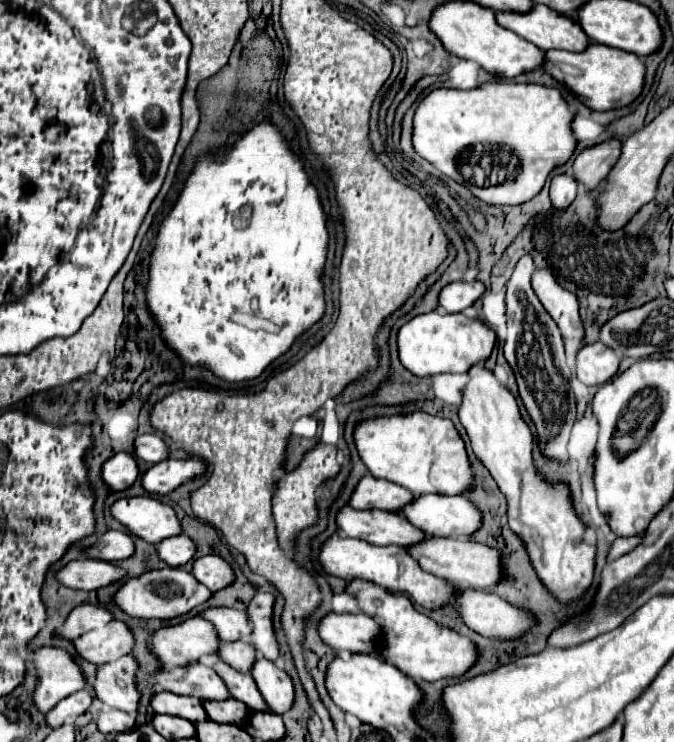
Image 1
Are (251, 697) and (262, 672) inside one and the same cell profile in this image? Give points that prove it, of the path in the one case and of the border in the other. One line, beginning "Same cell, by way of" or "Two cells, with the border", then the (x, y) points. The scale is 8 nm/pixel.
Two cells, with the border (250, 673), (272, 712)

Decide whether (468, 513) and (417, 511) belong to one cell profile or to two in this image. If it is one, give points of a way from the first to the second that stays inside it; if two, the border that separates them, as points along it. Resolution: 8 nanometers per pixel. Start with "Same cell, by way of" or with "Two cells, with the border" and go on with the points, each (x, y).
Same cell, by way of (443, 512)

